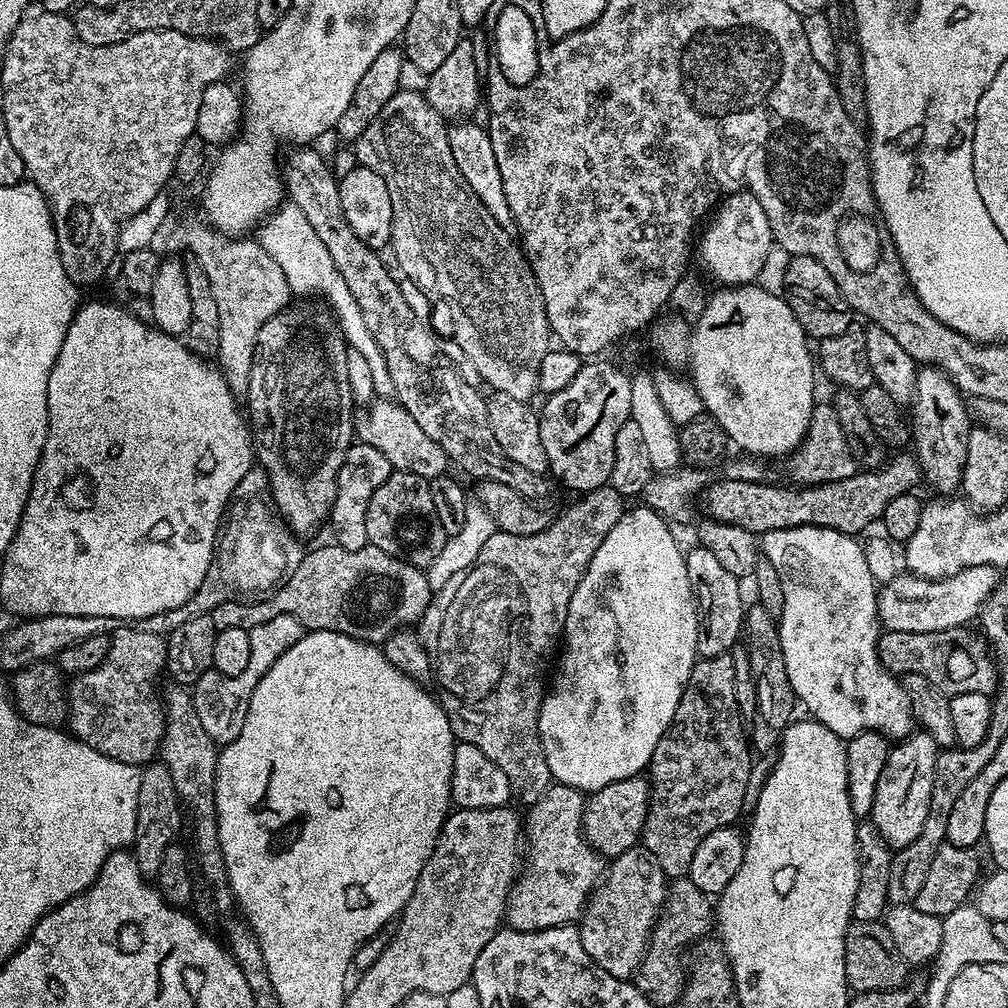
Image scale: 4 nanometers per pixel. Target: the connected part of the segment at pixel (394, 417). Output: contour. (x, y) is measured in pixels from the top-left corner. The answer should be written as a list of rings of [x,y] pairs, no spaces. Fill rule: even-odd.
[[[380,398],[367,411],[368,420],[362,421],[361,424],[359,421],[358,424],[359,439],[374,446],[374,450],[382,450],[393,469],[433,478],[432,476],[440,476],[450,468],[450,461],[442,446],[434,442],[430,434],[426,434],[426,430],[422,430],[418,422],[414,422],[414,418],[410,418],[410,414],[401,404],[388,398]]]

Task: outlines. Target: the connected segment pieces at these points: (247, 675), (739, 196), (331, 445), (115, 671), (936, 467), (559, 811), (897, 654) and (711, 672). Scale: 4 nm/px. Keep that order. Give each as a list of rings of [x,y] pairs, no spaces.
[[[278,614],[270,618],[270,622],[262,622],[262,626],[254,626],[249,631],[250,638],[250,662],[240,674],[234,677],[227,676],[215,670],[210,670],[198,678],[198,682],[191,689],[194,710],[198,710],[198,718],[206,729],[206,734],[217,746],[223,746],[234,742],[238,734],[242,734],[242,722],[246,722],[246,714],[250,706],[250,698],[254,694],[254,686],[274,666],[274,662],[294,642],[298,642],[306,634],[305,626],[298,622],[296,616],[290,614]]]
[[[747,190],[727,193],[711,213],[707,224],[708,229],[700,240],[700,260],[717,280],[717,285],[753,283],[762,270],[766,254],[774,247],[770,222],[766,218],[766,210],[762,210],[762,202]]]
[[[297,302],[289,303],[288,307],[274,314],[258,330],[258,338],[254,346],[252,355],[252,369],[250,370],[250,382],[246,393],[248,408],[246,416],[254,429],[254,456],[258,461],[259,467],[263,468],[268,475],[268,489],[272,491],[272,502],[281,520],[285,520],[288,527],[301,538],[307,538],[311,532],[316,532],[320,528],[320,523],[329,519],[332,511],[332,503],[336,497],[336,479],[338,470],[342,470],[342,462],[346,458],[346,450],[354,443],[354,420],[352,424],[352,410],[354,403],[352,398],[350,382],[347,381],[346,362],[344,361],[345,340],[341,335],[339,324],[331,311],[327,307],[321,306],[316,302]]]
[[[140,626],[117,627],[111,633],[110,650],[102,666],[71,677],[67,685],[67,731],[111,760],[137,766],[153,761],[160,750],[166,719],[162,688],[156,683],[165,675],[167,662],[168,642],[163,635],[150,634]]]
[[[924,366],[916,373],[916,392],[910,403],[910,423],[912,425],[911,443],[916,444],[914,455],[920,463],[920,475],[923,483],[929,484],[936,494],[952,494],[961,487],[964,479],[964,467],[966,466],[966,446],[968,445],[968,433],[972,431],[974,424],[968,414],[968,405],[959,388],[941,368]]]
[[[553,782],[538,803],[527,809],[522,832],[526,837],[526,867],[508,895],[507,927],[519,932],[541,932],[579,921],[589,897],[606,872],[599,852],[593,852],[582,830],[585,793]]]
[[[967,627],[938,630],[937,632],[889,632],[885,631],[876,648],[880,652],[880,661],[889,672],[897,677],[910,674],[924,675],[945,696],[951,698],[958,694],[977,692],[986,697],[991,697],[998,687],[998,673],[996,662],[991,651],[986,650],[986,644],[979,635],[971,636]]]
[[[731,655],[697,659],[696,665],[688,669],[688,681],[678,702],[678,710],[674,710],[674,718],[665,727],[662,738],[658,738],[652,761],[646,765],[646,779],[652,786],[652,797],[644,823],[642,846],[658,858],[658,866],[662,866],[665,876],[687,877],[690,858],[694,858],[698,842],[714,830],[737,823],[740,811],[746,808],[744,799],[753,763],[750,736],[734,694],[734,662]]]

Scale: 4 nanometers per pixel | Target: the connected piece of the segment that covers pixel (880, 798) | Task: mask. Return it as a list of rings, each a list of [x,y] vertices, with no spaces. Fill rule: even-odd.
[[[913,731],[907,740],[897,743],[889,751],[886,766],[882,766],[882,775],[878,777],[878,790],[874,794],[874,806],[870,823],[882,834],[888,847],[899,850],[910,846],[918,834],[922,834],[922,826],[926,826],[926,818],[930,810],[930,794],[934,790],[934,766],[938,755],[937,744],[928,732]]]

